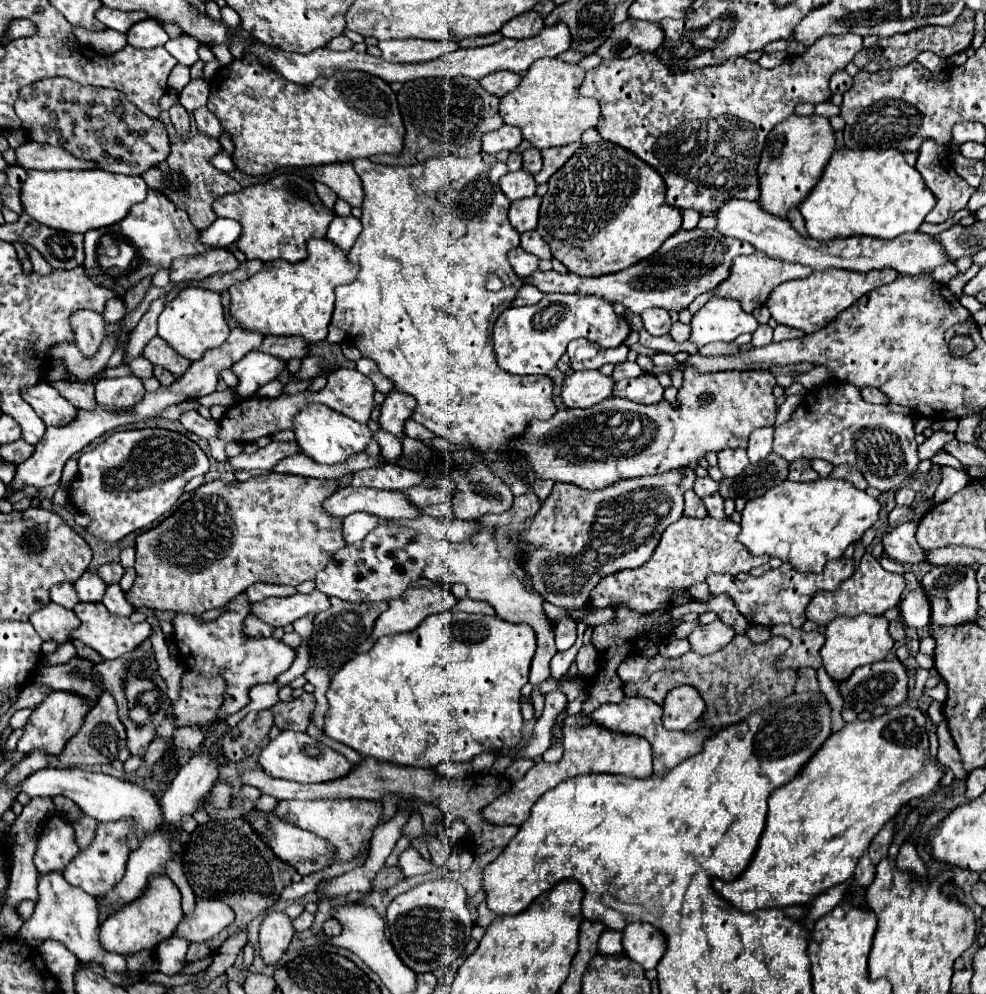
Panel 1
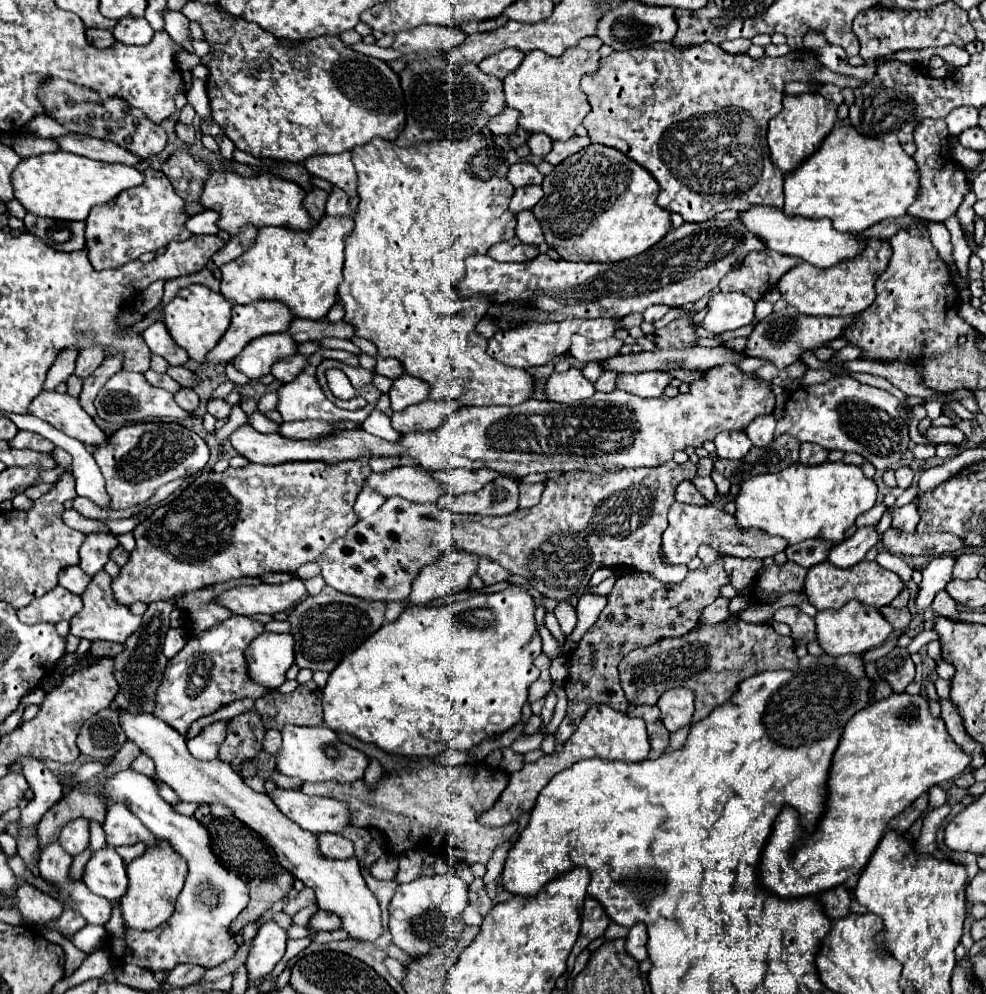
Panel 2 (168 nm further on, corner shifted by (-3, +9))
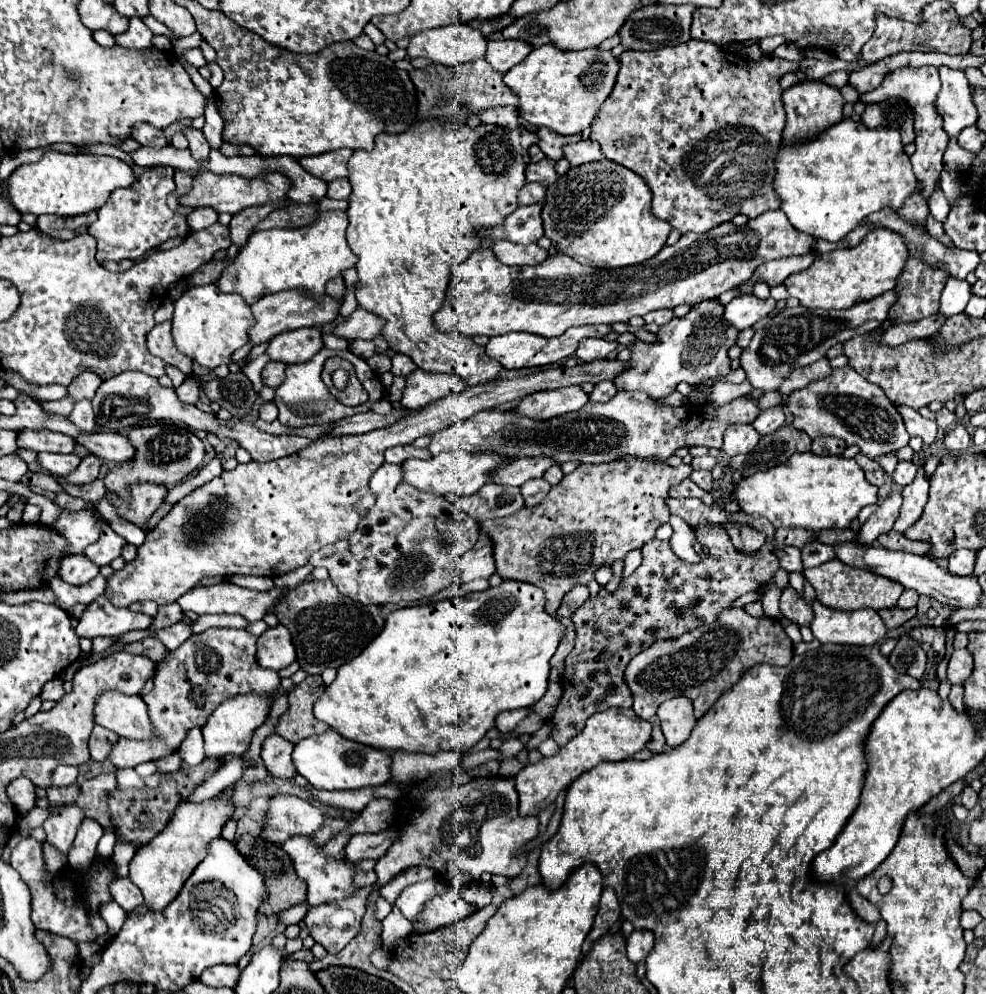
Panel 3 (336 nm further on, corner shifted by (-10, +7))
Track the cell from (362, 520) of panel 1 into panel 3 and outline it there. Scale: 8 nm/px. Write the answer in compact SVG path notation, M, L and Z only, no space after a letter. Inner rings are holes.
M382 465L370 479L370 489L374 495L380 495L386 487L396 487L402 481L400 465Z

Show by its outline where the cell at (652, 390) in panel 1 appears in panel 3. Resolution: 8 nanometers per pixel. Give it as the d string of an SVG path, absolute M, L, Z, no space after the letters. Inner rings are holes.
M702 301L694 305L686 317L674 317L674 321L662 325L658 331L658 343L634 343L634 365L626 373L620 373L614 379L614 385L618 391L642 391L652 399L664 399L682 381L694 387L708 379L726 377L730 373L730 357L726 351L736 343L736 335L738 331L722 321L722 305L718 301Z

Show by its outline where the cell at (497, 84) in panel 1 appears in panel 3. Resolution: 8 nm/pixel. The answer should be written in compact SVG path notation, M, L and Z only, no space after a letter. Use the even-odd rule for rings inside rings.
M510 39L510 41L488 41L486 61L492 65L494 71L506 73L508 69L512 69L514 65L524 61L530 51L532 51L532 47L526 45L524 41L514 41L514 39Z

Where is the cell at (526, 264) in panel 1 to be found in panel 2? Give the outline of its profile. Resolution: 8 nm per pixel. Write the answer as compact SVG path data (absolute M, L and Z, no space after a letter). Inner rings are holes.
M513 237L511 241L503 241L497 243L495 247L491 247L491 251L487 251L489 257L495 257L497 261L531 261L539 255L537 245L525 245L521 243L517 237Z

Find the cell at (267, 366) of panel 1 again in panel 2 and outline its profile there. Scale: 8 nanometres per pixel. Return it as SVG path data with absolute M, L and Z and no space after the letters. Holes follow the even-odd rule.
M271 333L253 339L233 361L235 369L249 379L267 375L275 361L287 359L297 353L297 345L287 333Z

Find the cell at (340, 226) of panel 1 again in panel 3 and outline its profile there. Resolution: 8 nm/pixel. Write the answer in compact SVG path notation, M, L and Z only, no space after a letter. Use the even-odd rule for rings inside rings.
M342 179L342 181L332 181L328 183L328 195L330 199L348 199L352 193L352 187L348 183L348 179Z

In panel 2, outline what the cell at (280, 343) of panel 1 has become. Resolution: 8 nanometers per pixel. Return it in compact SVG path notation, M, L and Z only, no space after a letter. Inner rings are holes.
M293 319L289 327L289 335L297 343L305 341L319 341L325 337L341 337L341 339L353 339L355 337L355 327L351 327L345 321L309 321L309 319Z

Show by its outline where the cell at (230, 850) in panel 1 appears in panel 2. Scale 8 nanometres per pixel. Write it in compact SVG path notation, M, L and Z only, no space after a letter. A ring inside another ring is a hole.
M227 817L227 819L213 819L207 825L209 833L211 833L211 843L213 843L213 851L215 855L221 859L221 863L231 869L237 871L245 881L249 881L249 891L251 891L251 901L249 907L245 907L245 911L237 917L235 925L231 927L233 933L241 931L247 923L257 921L267 909L271 909L271 905L283 897L287 897L287 893L293 889L293 875L289 871L285 871L279 861L275 851L271 851L271 847L267 847L267 843L261 839L261 835L257 835L255 831L251 831L247 825L243 825L239 819L235 817Z

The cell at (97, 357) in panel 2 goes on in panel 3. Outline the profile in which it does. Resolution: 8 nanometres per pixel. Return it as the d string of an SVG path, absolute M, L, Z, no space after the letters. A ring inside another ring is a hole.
M84 371L80 373L68 387L68 393L74 397L74 401L82 401L82 399L92 399L96 389L102 385L102 377L92 373L92 371Z

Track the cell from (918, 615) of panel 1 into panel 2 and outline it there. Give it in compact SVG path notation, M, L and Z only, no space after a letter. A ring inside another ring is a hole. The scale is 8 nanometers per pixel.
M941 555L941 557L935 557L929 561L929 565L923 571L923 583L921 583L919 595L915 599L915 605L919 609L927 609L931 605L935 593L945 589L945 585L951 579L955 559L957 557L953 557L953 555Z

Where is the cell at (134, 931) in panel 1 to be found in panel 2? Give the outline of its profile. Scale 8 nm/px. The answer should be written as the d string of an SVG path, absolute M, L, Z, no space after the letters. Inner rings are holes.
M157 839L153 847L147 847L147 851L141 857L133 859L127 865L129 889L119 903L123 909L125 925L133 929L155 929L161 923L165 923L173 915L175 901L183 889L185 875L187 875L187 861L177 851L173 851L171 843Z

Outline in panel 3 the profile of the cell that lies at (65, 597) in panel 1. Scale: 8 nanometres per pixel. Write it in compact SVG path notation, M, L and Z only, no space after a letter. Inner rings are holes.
M66 555L60 565L60 579L70 585L86 585L98 575L98 567L92 561L86 561L82 555Z

